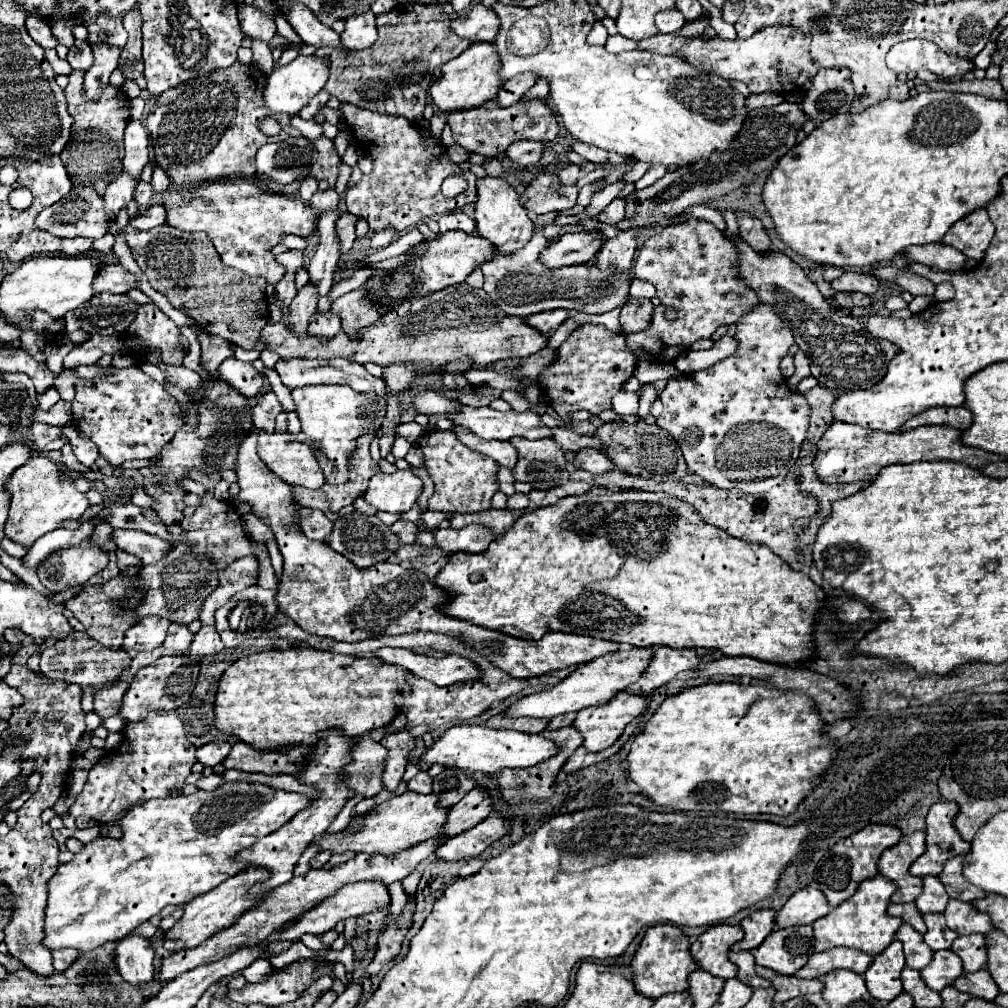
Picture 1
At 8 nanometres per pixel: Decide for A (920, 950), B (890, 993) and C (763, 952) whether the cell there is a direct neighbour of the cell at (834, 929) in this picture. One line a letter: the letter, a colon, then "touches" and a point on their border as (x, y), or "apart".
A: touches (897, 930)
B: touches (884, 949)
C: touches (813, 938)

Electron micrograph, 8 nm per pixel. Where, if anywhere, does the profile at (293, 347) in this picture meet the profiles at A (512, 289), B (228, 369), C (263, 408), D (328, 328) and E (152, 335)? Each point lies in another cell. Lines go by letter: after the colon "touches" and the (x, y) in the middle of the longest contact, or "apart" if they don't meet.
A: touches (508, 314)
B: apart
C: apart
D: touches (323, 338)
E: apart

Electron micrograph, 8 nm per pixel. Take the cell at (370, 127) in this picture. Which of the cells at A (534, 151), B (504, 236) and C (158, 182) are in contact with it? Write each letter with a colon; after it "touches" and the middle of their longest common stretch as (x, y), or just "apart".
A: apart
B: touches (476, 191)
C: apart

